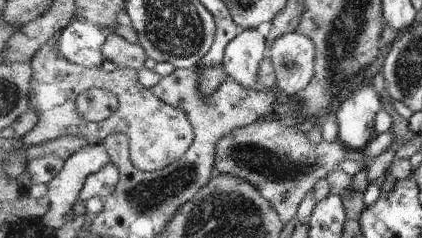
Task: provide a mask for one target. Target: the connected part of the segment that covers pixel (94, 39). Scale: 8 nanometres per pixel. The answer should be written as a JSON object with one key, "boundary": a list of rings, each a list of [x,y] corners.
{"boundary":[[[90,21],[70,22],[55,38],[59,51],[68,61],[87,68],[100,68],[104,63],[102,45],[105,35]]]}

